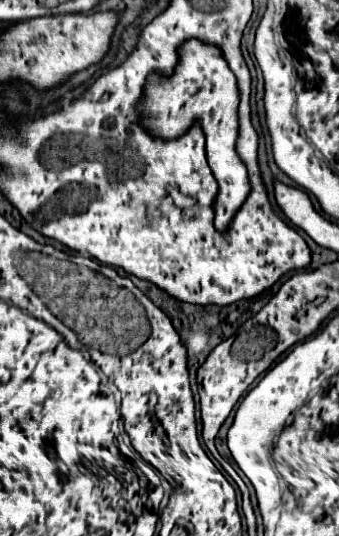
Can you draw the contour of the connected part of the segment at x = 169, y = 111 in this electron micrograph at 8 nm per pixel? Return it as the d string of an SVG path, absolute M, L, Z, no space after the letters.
M193 38L181 44L179 62L173 74L149 74L143 96L135 104L135 112L139 118L137 126L141 126L151 138L175 140L183 136L193 124L199 124L203 128L207 140L207 160L219 184L219 192L213 202L215 228L219 232L225 232L233 222L233 214L237 214L237 210L243 206L243 200L249 196L249 176L247 166L237 154L239 86L235 74L229 70L229 64L221 54L221 48Z

